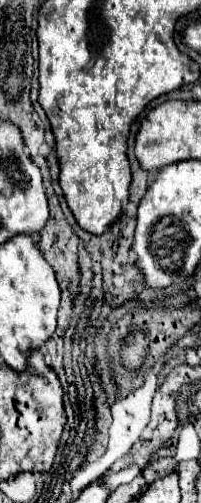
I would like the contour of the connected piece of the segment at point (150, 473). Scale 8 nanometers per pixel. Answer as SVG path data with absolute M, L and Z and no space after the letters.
M160 458L160 460L150 462L150 464L144 468L142 476L144 476L144 480L146 480L148 484L152 484L154 480L160 480L160 478L168 476L168 474L174 472L176 468L178 468L178 462L176 462L174 458Z

